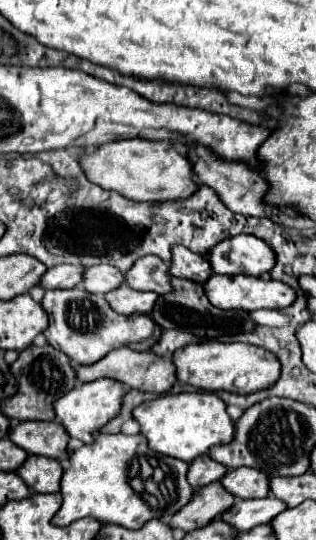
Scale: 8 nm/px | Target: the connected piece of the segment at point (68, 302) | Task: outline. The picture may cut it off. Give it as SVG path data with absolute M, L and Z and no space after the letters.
M84 288L72 290L46 290L42 306L50 316L50 326L46 328L46 340L60 352L64 352L72 364L88 366L104 358L108 352L128 346L132 342L142 342L152 336L154 320L146 314L122 316L110 308L110 304L100 294L90 294Z

